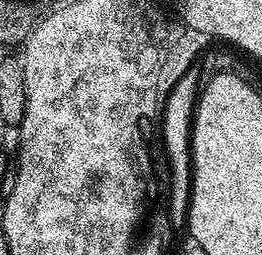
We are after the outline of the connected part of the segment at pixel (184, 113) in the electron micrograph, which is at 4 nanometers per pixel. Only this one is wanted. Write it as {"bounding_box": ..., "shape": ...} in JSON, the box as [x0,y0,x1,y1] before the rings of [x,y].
{"bounding_box":[160,68,200,229],"shape":[[[189,68],[176,82],[176,86],[168,94],[166,105],[162,111],[160,139],[166,149],[166,162],[170,165],[170,199],[166,202],[166,213],[170,219],[171,229],[185,229],[190,215],[190,190],[192,187],[192,133],[194,131],[194,113],[200,95],[199,69]]]}

